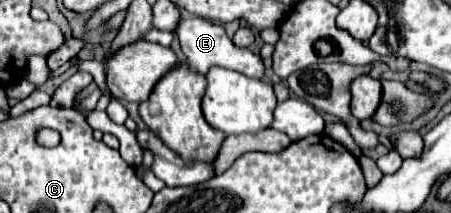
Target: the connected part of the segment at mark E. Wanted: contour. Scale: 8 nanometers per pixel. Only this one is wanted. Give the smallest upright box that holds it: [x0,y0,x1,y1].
[175,17,263,79]

